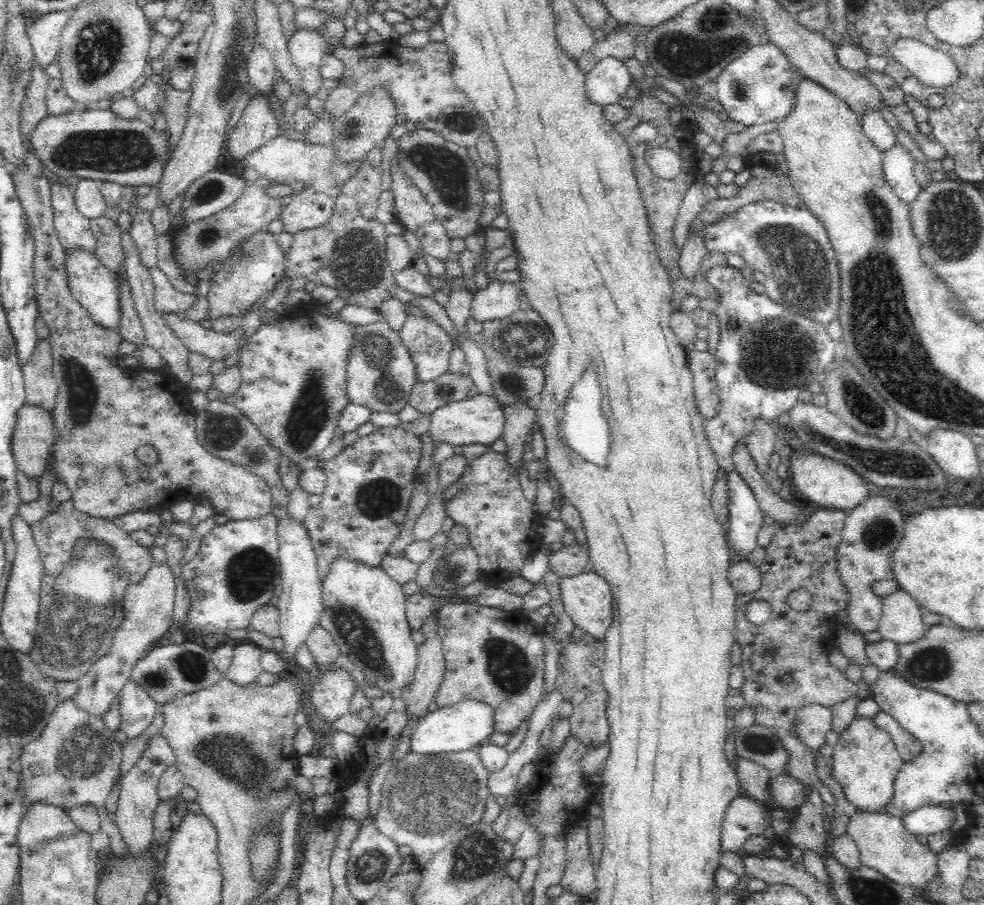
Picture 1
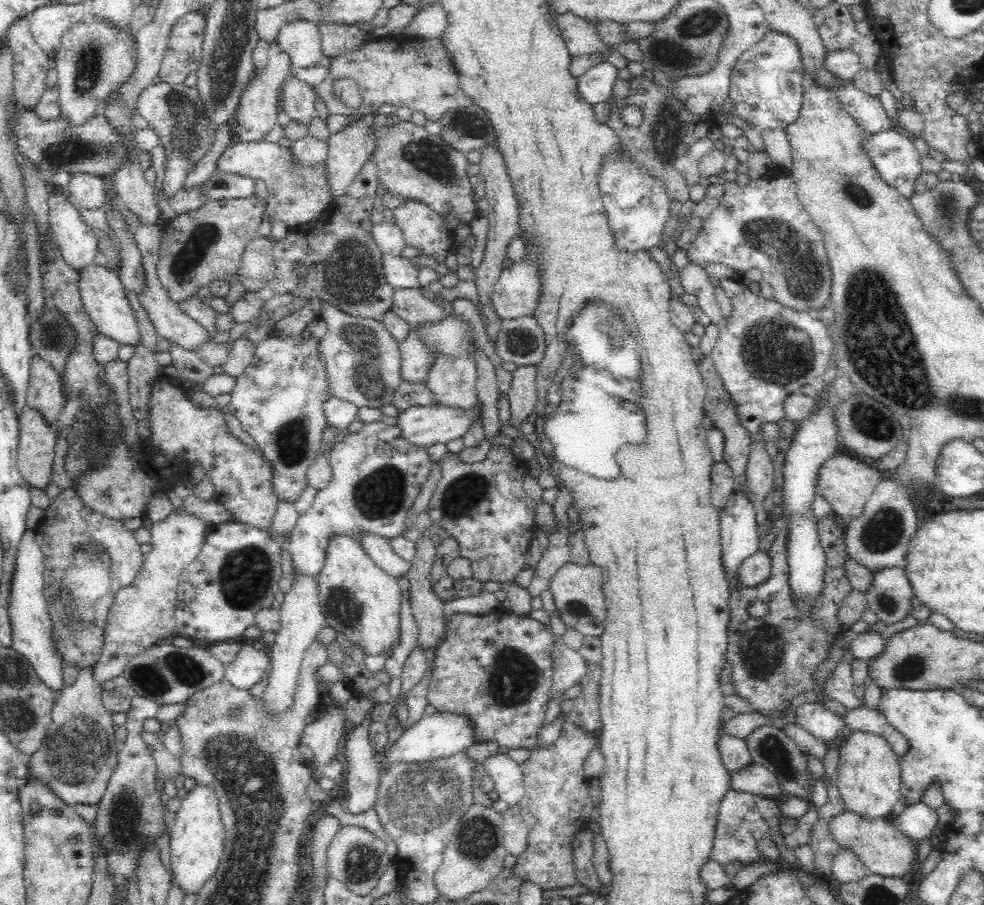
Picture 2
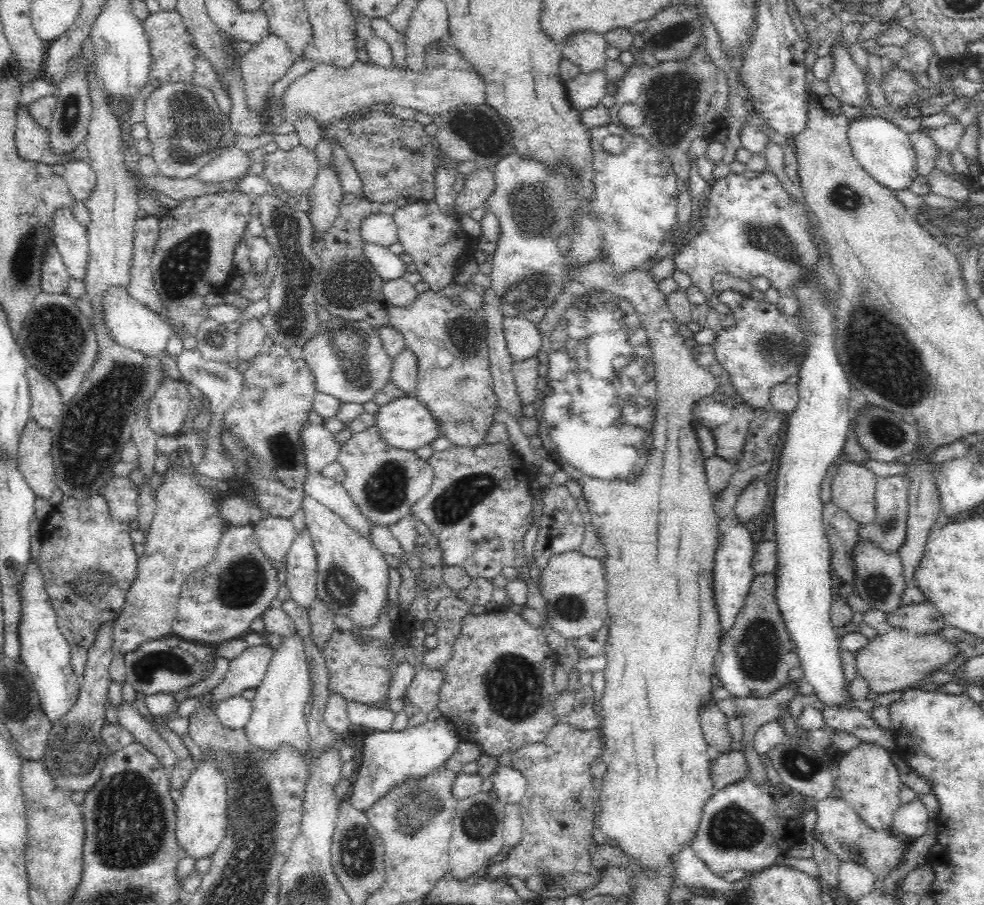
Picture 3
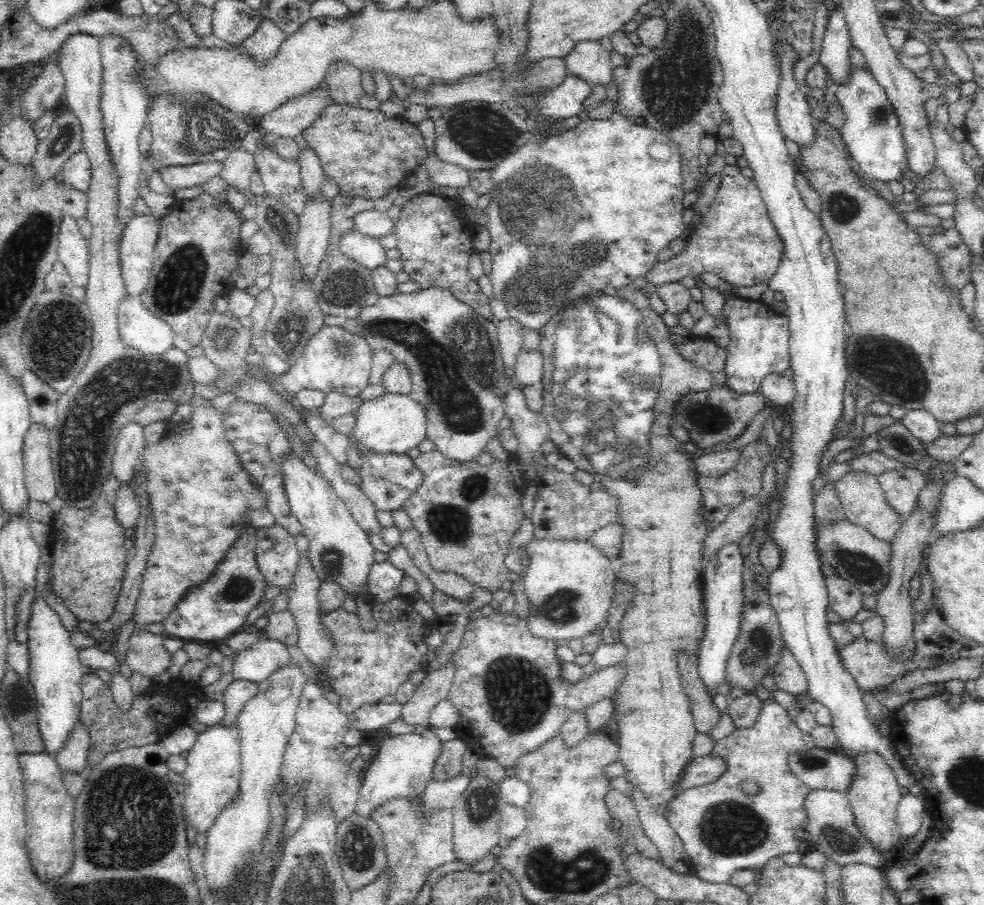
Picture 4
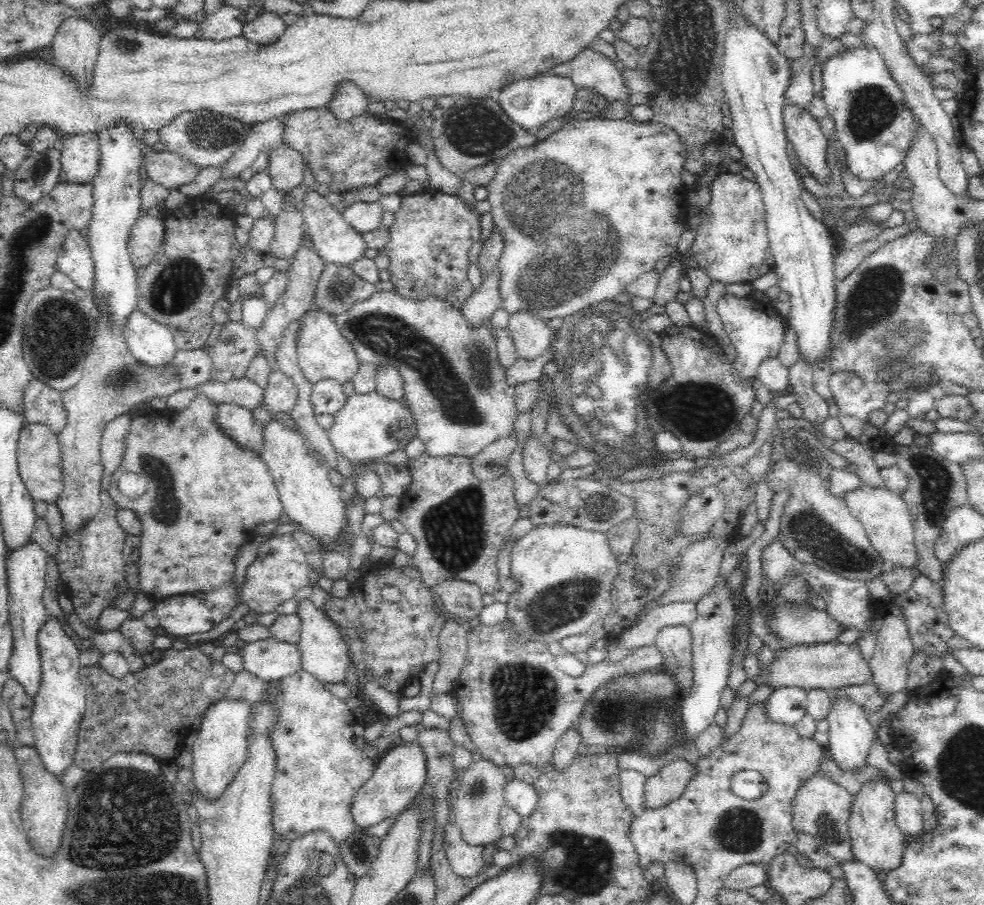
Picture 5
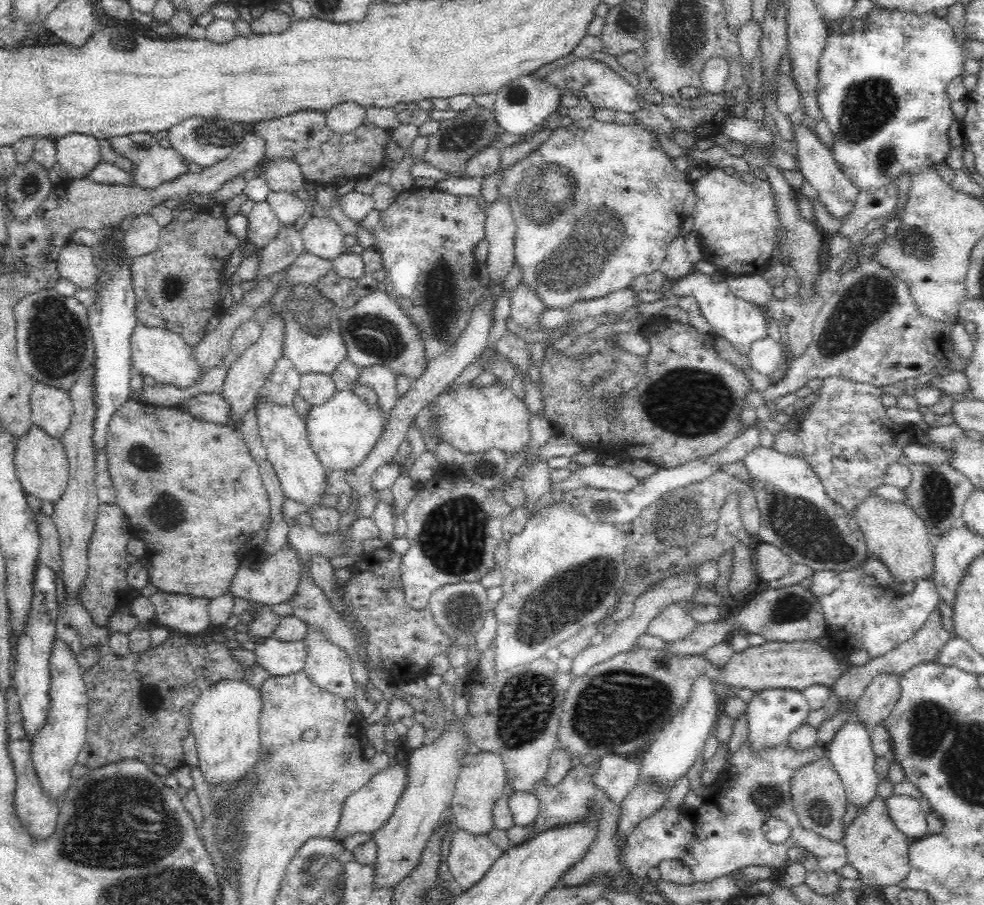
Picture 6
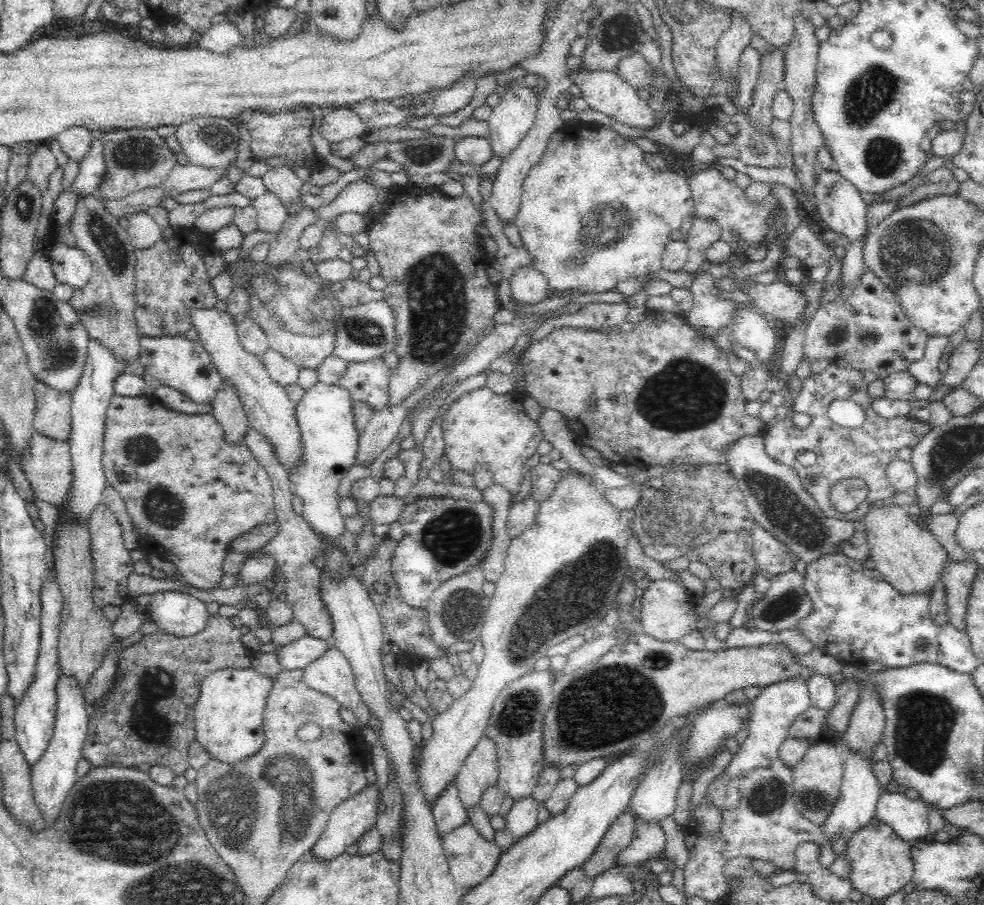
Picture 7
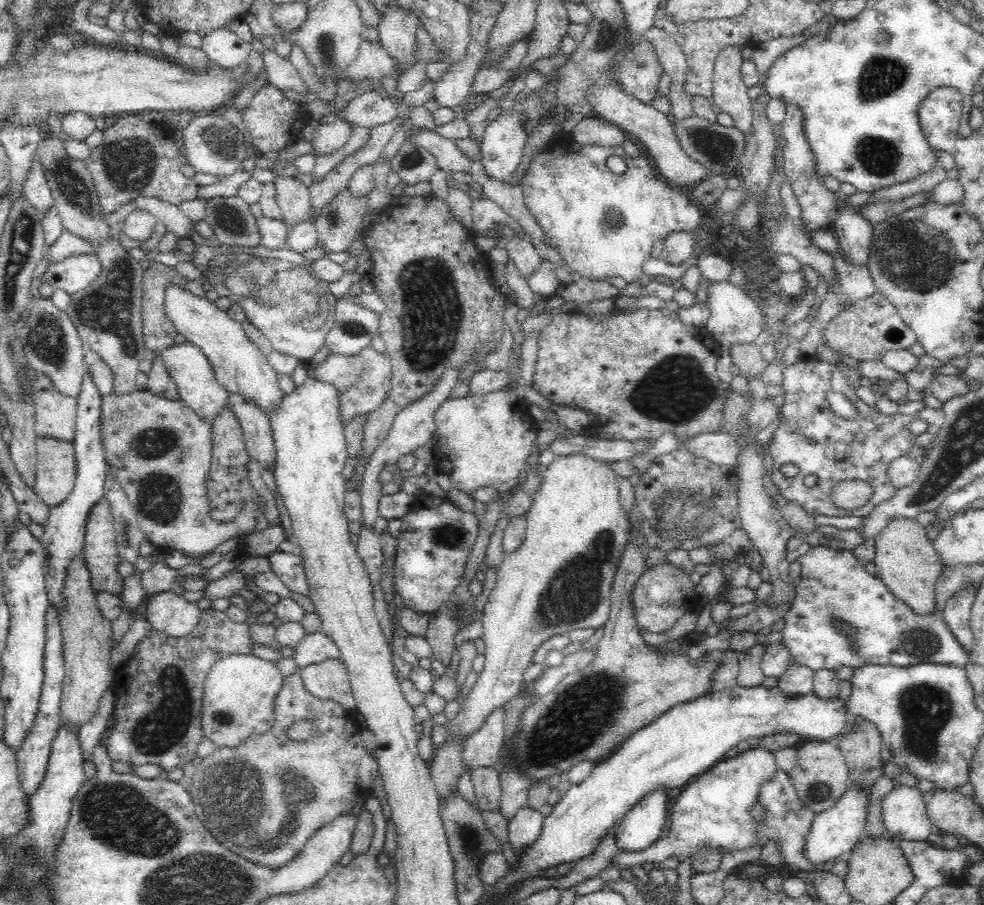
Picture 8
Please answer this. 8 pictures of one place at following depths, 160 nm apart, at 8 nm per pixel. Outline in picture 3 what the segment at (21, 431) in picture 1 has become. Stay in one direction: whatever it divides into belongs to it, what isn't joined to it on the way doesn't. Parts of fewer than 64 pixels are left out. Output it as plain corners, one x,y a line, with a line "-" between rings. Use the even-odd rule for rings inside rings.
31,418
26,423
19,442
18,470
36,498
50,498
57,487
50,434
49,429
40,428

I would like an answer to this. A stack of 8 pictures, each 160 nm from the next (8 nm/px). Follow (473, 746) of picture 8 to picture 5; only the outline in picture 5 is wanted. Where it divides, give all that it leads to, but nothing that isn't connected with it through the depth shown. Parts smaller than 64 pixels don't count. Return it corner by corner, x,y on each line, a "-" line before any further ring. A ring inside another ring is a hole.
480,759
473,762
464,772
457,789
455,802
455,824
459,826
462,838
472,846
495,844
502,831
500,830
499,812
504,805
504,785
506,777
496,763

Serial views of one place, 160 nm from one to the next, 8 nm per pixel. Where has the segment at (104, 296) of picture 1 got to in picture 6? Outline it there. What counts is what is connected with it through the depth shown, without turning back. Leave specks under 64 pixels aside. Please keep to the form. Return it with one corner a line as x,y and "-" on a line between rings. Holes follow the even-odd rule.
137,324
131,334
131,363
134,372
150,376
162,385
176,385
181,389
193,387
207,373
193,357
194,351
194,346
186,344
179,334
166,328
149,328

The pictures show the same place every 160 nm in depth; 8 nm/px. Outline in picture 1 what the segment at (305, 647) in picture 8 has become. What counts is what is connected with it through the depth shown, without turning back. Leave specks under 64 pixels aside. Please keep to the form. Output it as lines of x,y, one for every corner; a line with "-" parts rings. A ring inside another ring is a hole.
240,644
234,647
232,664
225,676
237,686
248,686
263,672
260,657
264,650
254,644

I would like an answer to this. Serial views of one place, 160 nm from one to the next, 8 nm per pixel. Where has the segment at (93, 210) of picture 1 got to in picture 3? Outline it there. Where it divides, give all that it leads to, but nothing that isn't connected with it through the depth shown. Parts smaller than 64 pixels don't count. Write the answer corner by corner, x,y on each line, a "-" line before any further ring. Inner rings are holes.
76,158
68,160
64,166
66,172
63,175
63,180
68,185
72,197
76,199
76,202
86,201
97,184
97,176
92,171
89,162

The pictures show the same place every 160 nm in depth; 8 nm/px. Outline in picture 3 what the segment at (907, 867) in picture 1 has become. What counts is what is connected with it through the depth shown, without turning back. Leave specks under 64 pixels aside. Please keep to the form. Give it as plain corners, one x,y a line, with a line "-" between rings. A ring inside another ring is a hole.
828,796
815,805
817,818
814,823
812,835
816,841
820,841
841,862
852,861
869,868
878,881
883,881
887,874
896,868
896,864
905,858
905,838
893,835
891,832
876,832
868,827
858,813
848,805
842,796
834,798

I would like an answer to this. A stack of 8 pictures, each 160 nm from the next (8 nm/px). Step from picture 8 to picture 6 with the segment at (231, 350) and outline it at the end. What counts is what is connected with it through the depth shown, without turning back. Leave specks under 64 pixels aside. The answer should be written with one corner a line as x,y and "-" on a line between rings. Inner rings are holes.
259,392
253,408
268,461
278,475
285,496
312,508
318,506
320,498
324,496
324,480
327,476
320,460
317,460
316,454
310,448
304,420
291,406
278,404
269,398
265,400
263,396
259,396

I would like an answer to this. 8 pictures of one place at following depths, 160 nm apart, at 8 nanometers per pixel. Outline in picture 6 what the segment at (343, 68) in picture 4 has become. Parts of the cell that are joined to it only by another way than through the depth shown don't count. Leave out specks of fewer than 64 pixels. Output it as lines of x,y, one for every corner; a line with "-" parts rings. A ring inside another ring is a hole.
352,101
341,102
323,113
326,127
334,133
352,132
365,122
365,107

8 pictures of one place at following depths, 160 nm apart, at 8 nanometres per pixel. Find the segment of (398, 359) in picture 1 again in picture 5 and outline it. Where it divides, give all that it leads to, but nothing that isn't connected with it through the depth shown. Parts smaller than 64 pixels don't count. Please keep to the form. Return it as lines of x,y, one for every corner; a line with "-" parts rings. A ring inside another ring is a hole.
317,308
309,309
300,318
299,332
296,333
296,354
303,375
312,384
322,378
333,378
339,383
351,381
359,366
356,351
340,333
334,316

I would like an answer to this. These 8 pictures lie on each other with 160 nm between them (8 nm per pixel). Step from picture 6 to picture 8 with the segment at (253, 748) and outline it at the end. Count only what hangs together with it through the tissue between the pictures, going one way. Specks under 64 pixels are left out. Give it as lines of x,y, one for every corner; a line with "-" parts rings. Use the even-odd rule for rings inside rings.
234,654
219,658
206,675
203,707
202,729
206,739
212,740
216,747
230,746
232,748
242,744
253,733
269,732
276,722
276,696
282,690
285,676
276,667
276,662
263,660
252,654

